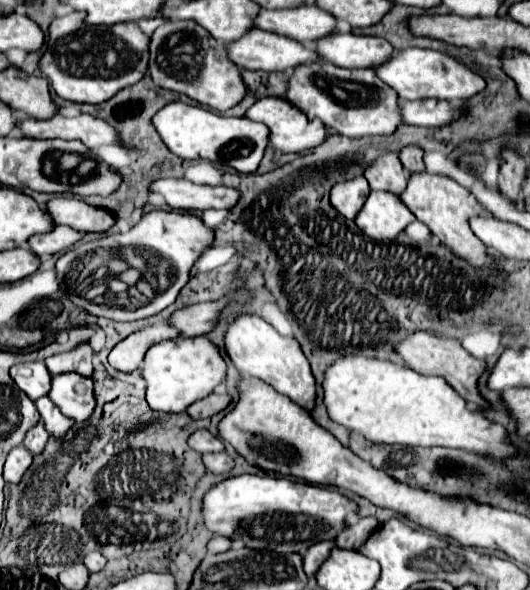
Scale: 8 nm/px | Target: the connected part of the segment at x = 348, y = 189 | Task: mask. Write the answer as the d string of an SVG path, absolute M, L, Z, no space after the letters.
M364 176L354 178L354 182L342 182L340 186L332 188L330 204L348 220L354 220L360 208L364 206L366 198L370 194L368 182Z

